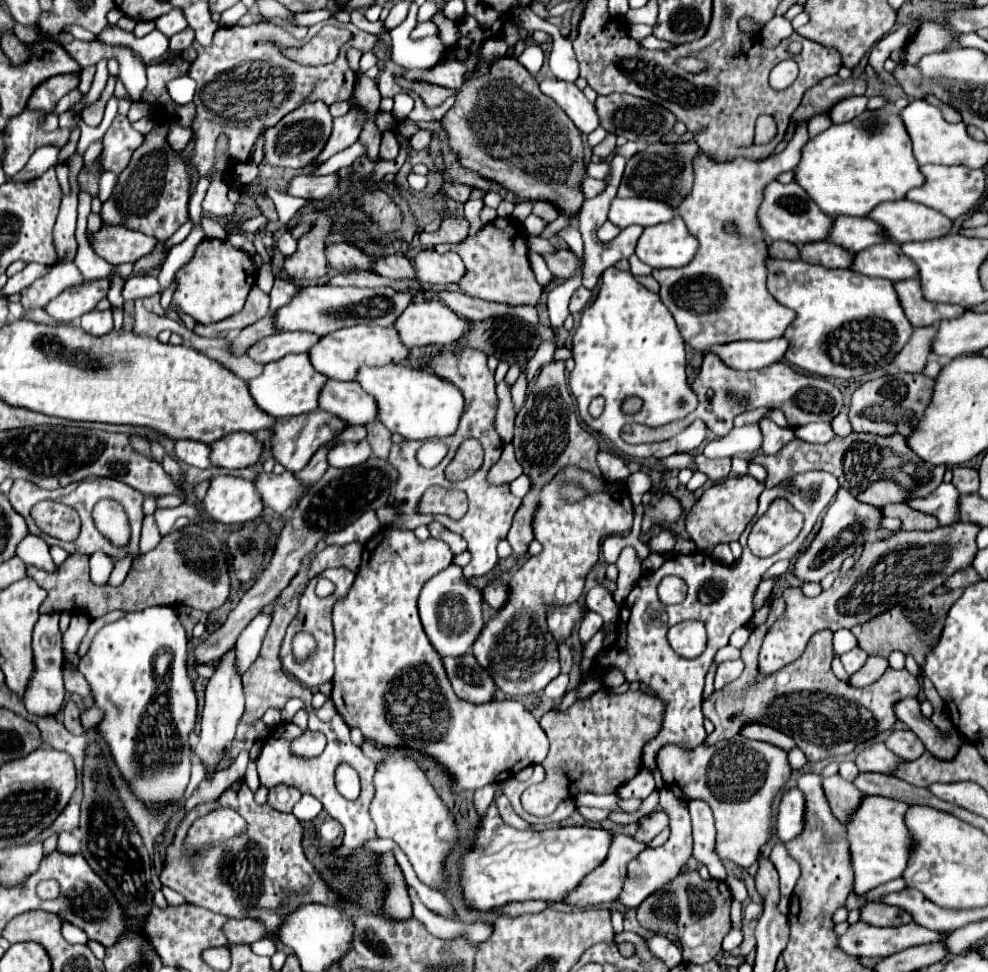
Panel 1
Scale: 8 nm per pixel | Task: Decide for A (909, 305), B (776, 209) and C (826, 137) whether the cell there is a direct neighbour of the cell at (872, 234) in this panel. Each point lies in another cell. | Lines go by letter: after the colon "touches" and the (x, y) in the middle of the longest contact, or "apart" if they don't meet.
A: apart
B: touches (829, 228)
C: touches (850, 216)

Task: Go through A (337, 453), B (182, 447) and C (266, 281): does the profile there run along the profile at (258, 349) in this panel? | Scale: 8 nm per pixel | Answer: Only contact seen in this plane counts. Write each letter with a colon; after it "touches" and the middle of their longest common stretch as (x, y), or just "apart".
A: apart
B: apart
C: apart

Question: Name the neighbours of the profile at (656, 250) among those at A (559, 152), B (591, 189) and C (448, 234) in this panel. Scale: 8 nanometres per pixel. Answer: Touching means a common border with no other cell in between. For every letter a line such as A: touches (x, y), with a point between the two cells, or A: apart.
A: apart
B: apart
C: apart

